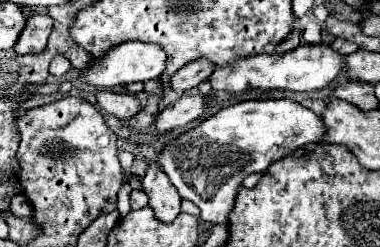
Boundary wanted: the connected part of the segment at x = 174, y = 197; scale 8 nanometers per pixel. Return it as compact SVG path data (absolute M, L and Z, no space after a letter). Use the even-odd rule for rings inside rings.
M149 161L149 169L141 183L155 217L163 223L171 223L181 213L181 195L177 189L173 189L169 177L165 177L165 173L153 161Z

